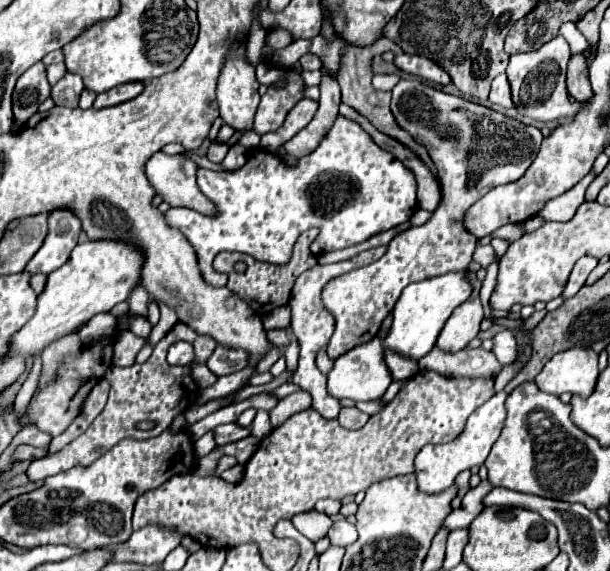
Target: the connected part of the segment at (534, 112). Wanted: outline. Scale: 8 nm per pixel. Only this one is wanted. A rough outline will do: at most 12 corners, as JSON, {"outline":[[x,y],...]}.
{"outline":[[556,36],[510,56],[506,76],[522,116],[574,118],[568,42]]}

